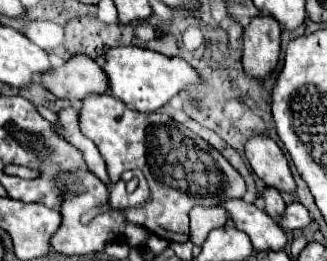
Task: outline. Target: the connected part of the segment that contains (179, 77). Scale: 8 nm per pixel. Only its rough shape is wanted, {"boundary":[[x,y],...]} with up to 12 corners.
{"boundary":[[114,47],[104,71],[114,97],[150,113],[202,85],[180,57]]}

